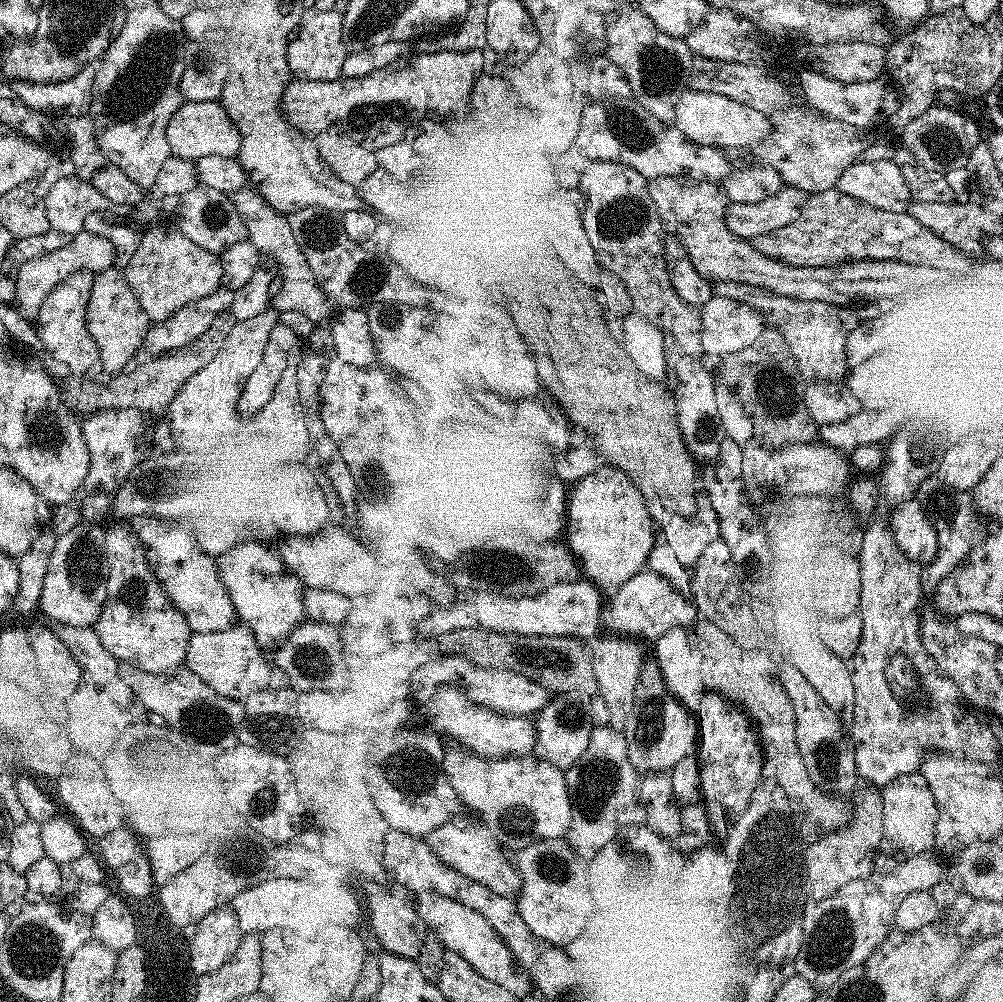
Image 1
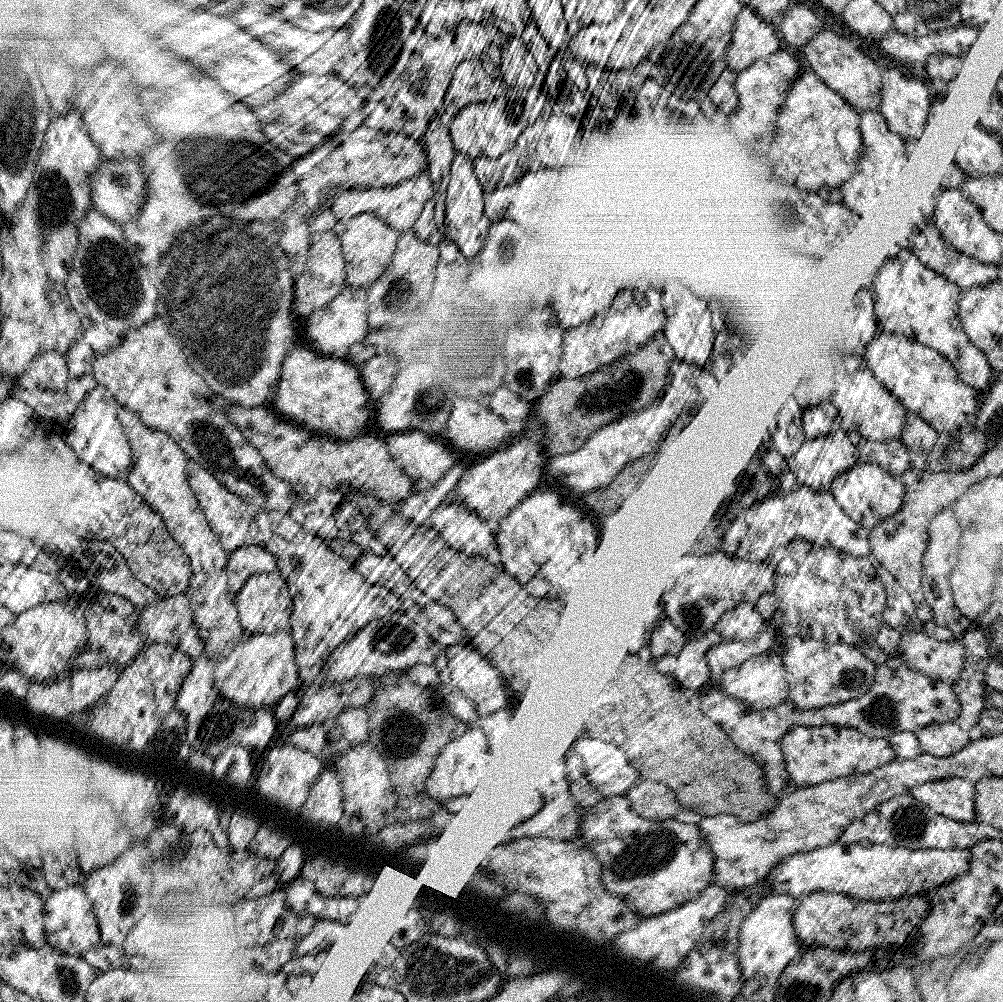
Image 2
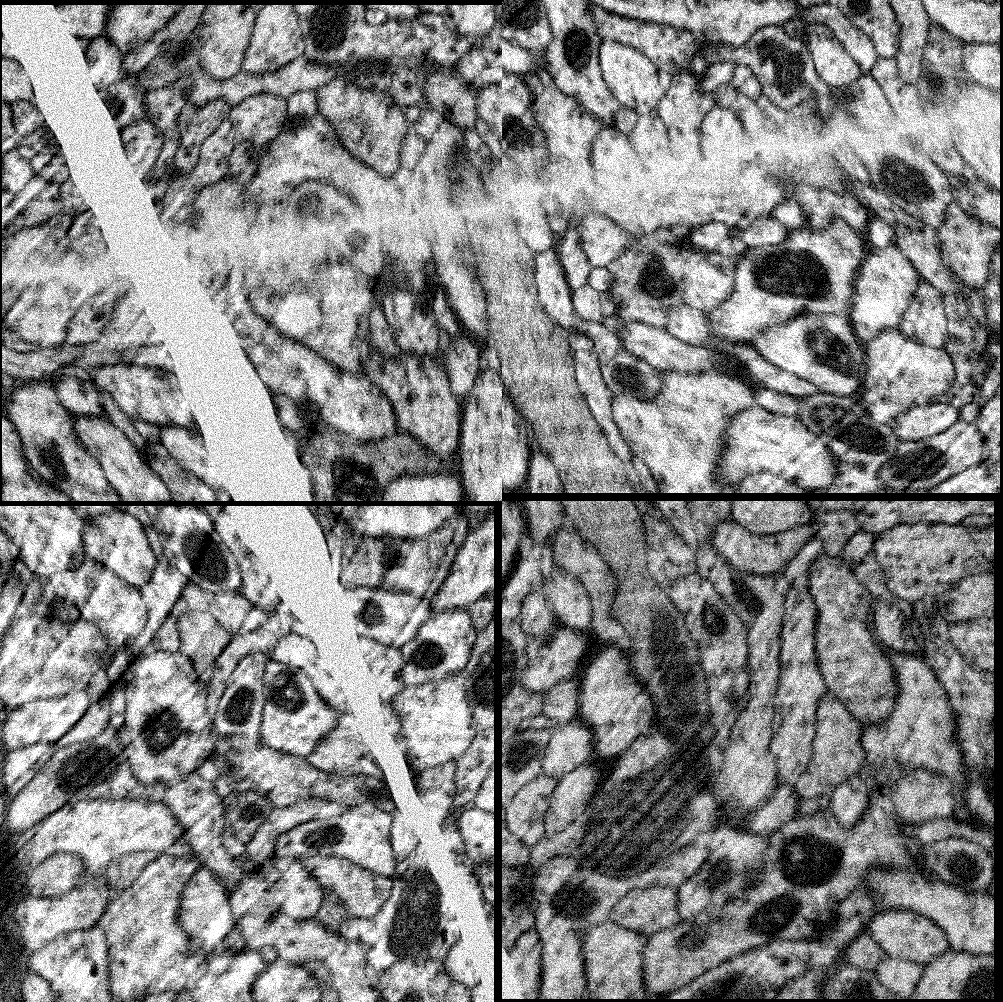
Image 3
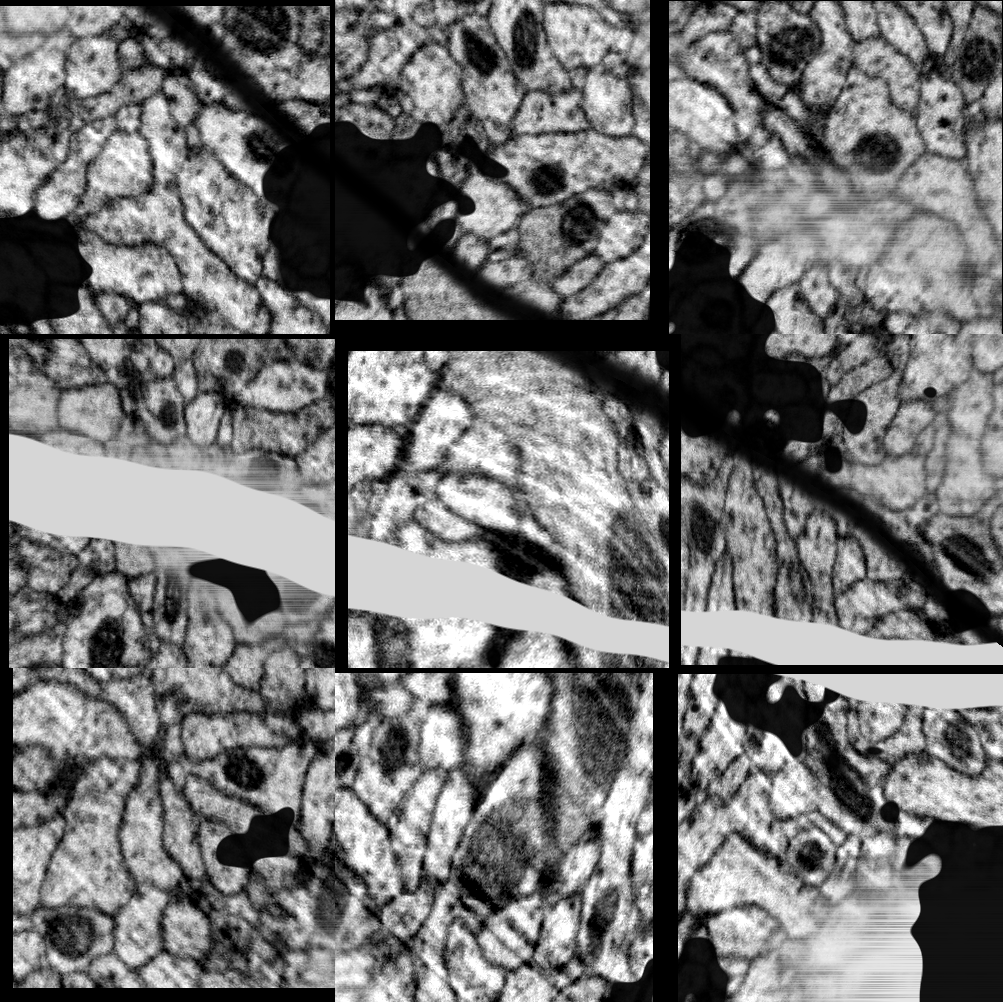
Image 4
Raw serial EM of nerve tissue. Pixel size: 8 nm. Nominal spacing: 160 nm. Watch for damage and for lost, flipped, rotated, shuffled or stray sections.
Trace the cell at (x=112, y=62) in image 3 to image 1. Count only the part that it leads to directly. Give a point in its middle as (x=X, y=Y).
(x=223, y=174)

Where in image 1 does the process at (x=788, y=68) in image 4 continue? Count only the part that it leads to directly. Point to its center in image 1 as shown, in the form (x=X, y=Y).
(x=942, y=139)

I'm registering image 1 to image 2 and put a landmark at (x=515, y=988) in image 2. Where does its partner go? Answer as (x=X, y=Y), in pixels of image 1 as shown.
(x=883, y=101)

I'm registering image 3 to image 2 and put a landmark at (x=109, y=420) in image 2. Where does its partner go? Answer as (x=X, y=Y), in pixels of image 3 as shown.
(x=815, y=751)

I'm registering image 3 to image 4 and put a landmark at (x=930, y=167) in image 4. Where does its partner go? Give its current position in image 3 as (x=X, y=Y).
(x=960, y=188)

